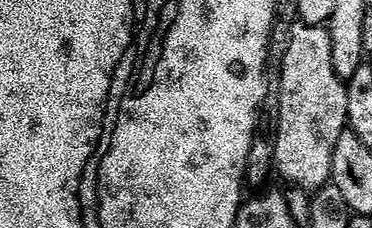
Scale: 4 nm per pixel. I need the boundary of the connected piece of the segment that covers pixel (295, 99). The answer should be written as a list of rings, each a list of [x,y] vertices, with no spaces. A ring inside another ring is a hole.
[[[298,20],[289,31],[287,56],[281,65],[281,103],[275,144],[276,173],[286,178],[290,187],[316,192],[330,185],[333,157],[339,136],[349,125],[347,82],[335,72],[331,60],[331,36],[325,26],[307,26]]]

